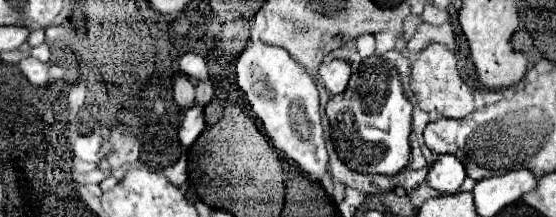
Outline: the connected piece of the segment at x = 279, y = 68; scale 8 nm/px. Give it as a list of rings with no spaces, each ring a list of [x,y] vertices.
[[[264,42],[244,48],[236,62],[238,86],[246,92],[254,114],[262,120],[272,144],[292,158],[304,172],[320,180],[326,174],[328,152],[324,146],[320,124],[320,100],[318,90],[310,74],[292,56],[280,48]]]

